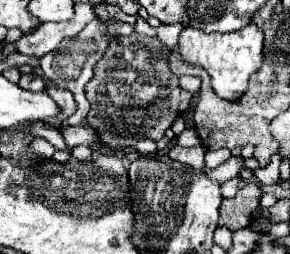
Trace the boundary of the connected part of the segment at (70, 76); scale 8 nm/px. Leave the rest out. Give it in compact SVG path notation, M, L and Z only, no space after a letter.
M92 19L78 35L74 35L72 39L64 39L64 43L60 43L60 47L56 47L56 51L50 51L48 55L40 57L40 67L42 67L44 75L46 75L46 79L50 79L52 83L56 83L60 87L68 87L74 93L74 99L78 103L78 111L72 117L68 117L66 121L63 121L62 129L72 125L88 125L86 115L88 115L90 103L88 103L88 99L84 95L84 87L92 79L94 65L104 55L110 39L112 39L112 35L108 35L106 23L102 23L100 19Z

